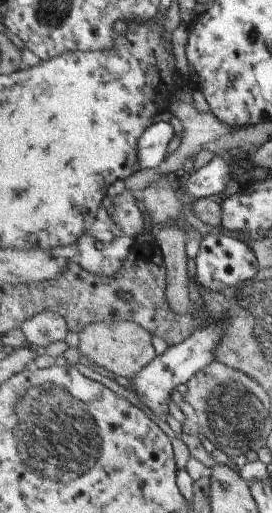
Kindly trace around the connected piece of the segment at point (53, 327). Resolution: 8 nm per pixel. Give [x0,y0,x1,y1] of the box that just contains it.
[21,311,70,347]

